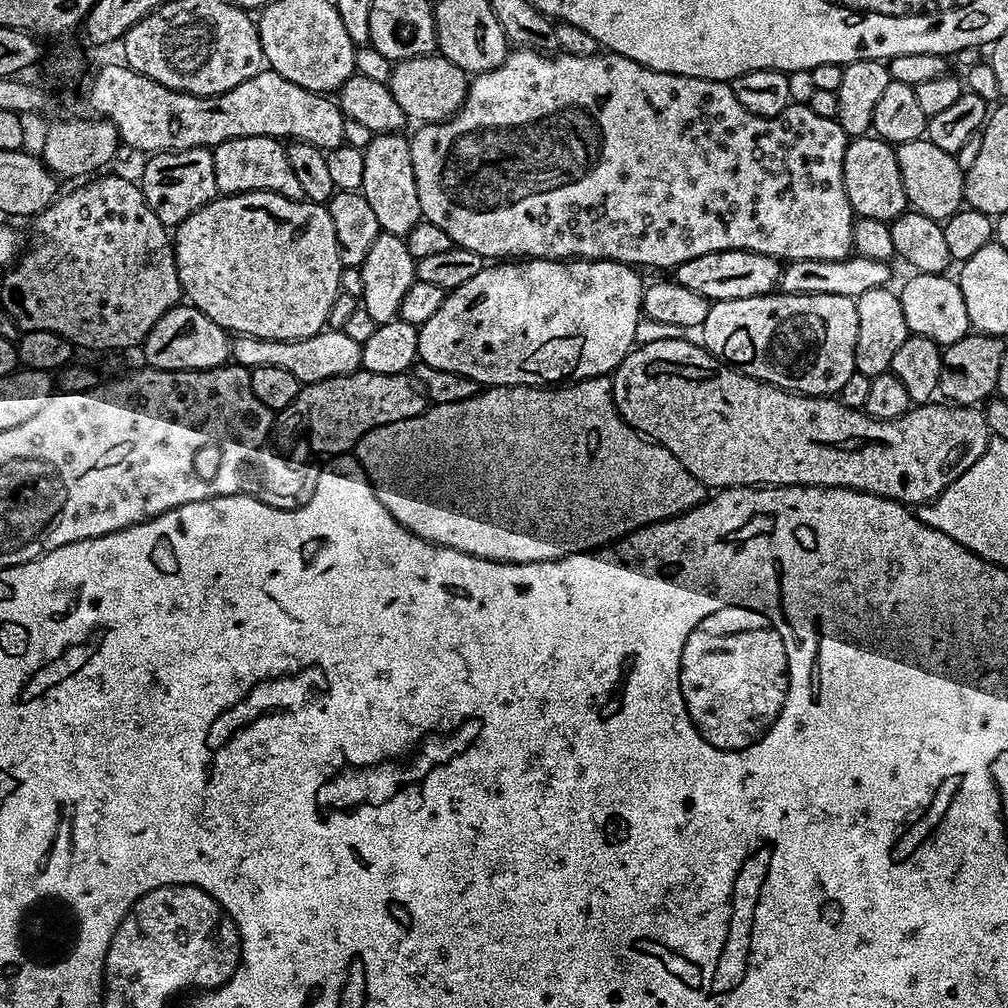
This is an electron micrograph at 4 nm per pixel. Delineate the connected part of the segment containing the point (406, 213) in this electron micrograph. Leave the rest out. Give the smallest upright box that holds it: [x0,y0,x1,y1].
[360,133,421,236]

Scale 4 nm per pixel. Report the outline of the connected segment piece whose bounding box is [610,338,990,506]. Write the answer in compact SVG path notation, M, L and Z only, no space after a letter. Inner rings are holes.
M666 338L662 342L648 342L633 347L628 357L616 367L615 372L611 373L610 379L612 381L612 400L620 412L620 417L641 436L654 440L666 450L670 450L670 454L674 454L674 458L678 458L678 462L682 462L682 466L686 466L686 470L694 474L694 478L698 478L698 482L708 490L809 484L815 488L855 488L858 492L885 496L888 500L896 500L905 506L913 506L912 504L923 506L940 496L942 490L950 486L950 482L966 474L966 470L970 470L970 466L974 466L978 458L982 458L990 439L988 423L979 407L949 406L944 402L939 402L940 404L929 402L909 408L908 412L899 416L897 420L875 420L861 409L848 408L839 399L826 396L802 396L799 392L787 392L784 388L750 378L711 356L697 341L695 344L694 341L687 340L687 338L678 340Z

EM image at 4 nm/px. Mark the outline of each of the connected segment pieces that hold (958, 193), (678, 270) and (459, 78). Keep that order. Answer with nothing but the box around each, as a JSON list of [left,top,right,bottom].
[[895,138,965,222],[674,248,781,302],[387,54,469,124]]

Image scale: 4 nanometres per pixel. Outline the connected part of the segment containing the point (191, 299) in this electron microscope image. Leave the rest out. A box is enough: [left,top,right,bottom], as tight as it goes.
[174,192,341,340]

